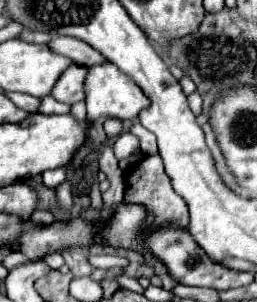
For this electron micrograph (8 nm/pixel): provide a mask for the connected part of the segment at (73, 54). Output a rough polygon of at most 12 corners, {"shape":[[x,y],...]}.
{"shape":[[60,36],[48,46],[80,66],[108,62],[90,44]]}

